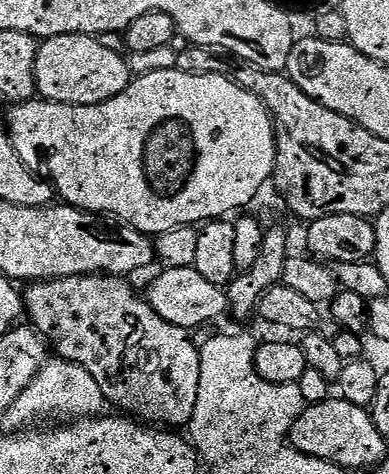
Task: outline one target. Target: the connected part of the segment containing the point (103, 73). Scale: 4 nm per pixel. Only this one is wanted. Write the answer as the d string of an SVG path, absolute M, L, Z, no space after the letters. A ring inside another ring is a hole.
M65 34L47 38L38 47L36 84L38 94L48 102L73 106L95 106L120 92L132 81L130 63L125 57L99 44L88 34Z

